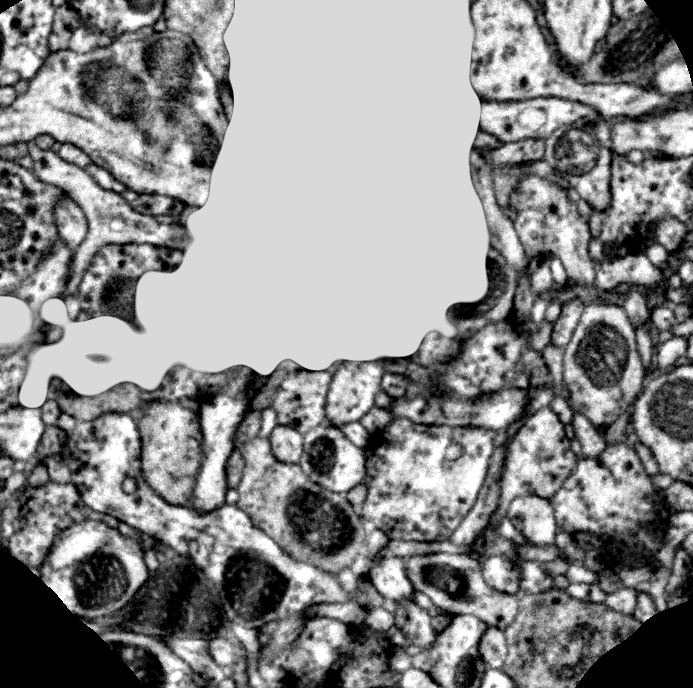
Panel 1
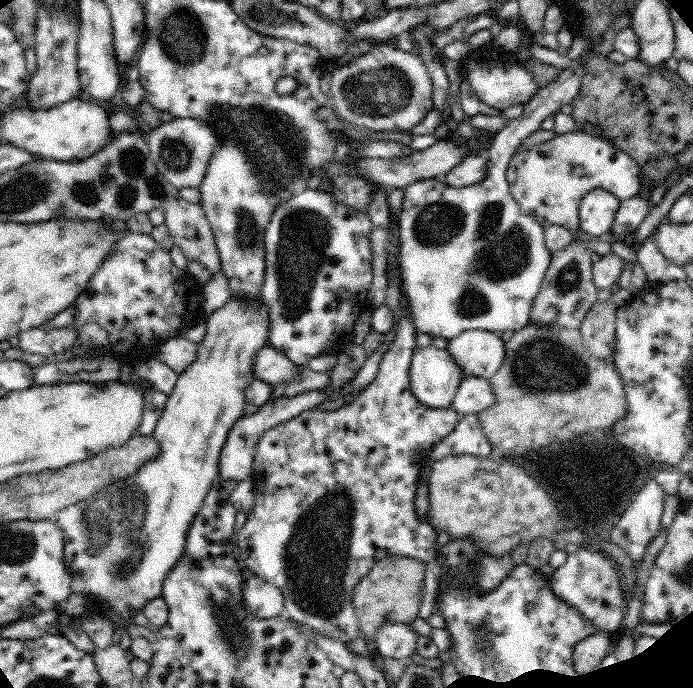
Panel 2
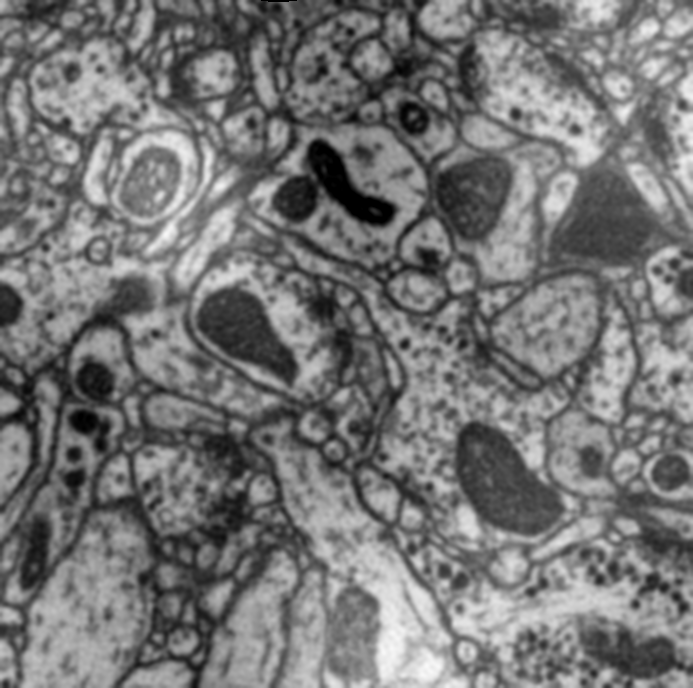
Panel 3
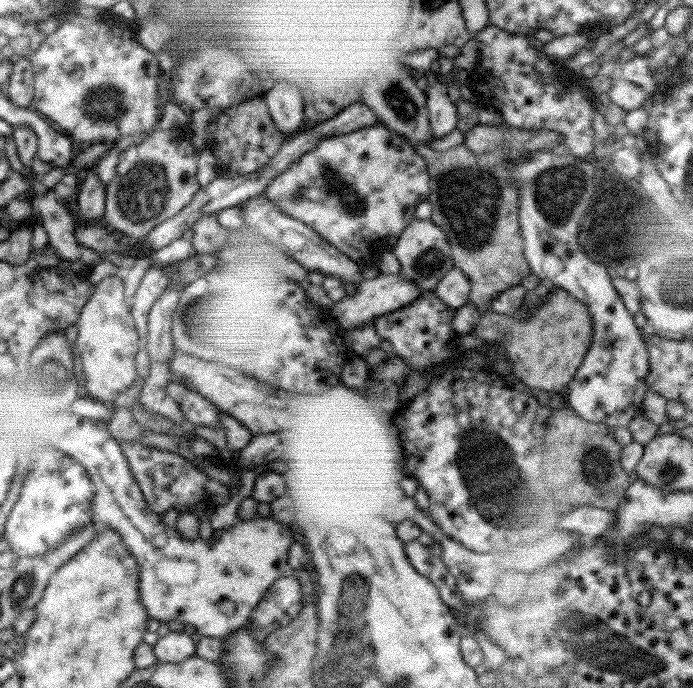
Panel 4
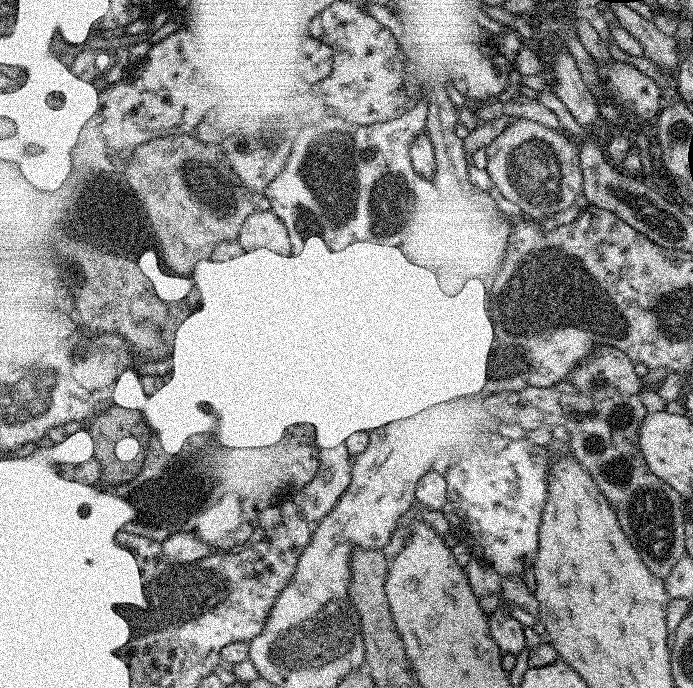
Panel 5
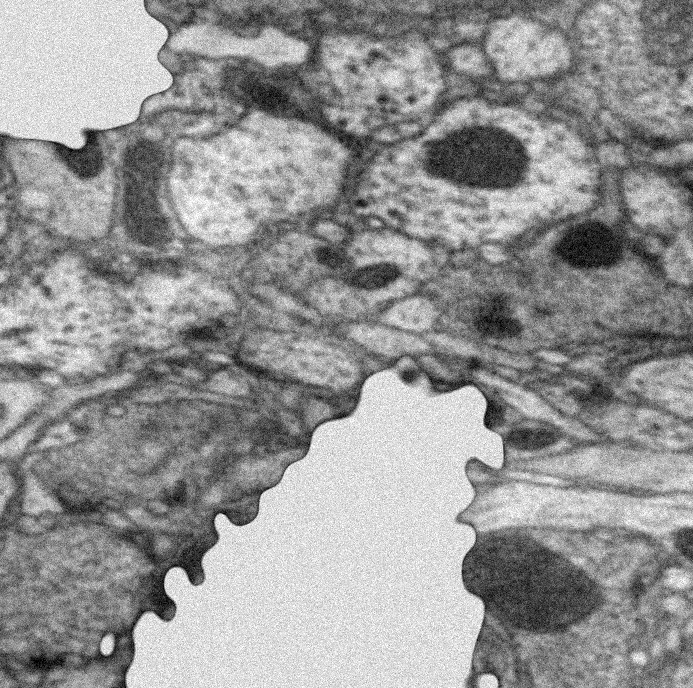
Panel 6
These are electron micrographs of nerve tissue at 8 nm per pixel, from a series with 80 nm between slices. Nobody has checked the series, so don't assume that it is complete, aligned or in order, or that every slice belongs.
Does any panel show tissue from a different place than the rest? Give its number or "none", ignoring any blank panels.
6

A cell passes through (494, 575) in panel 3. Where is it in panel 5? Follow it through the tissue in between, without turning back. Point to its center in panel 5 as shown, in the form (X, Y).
(181, 549)

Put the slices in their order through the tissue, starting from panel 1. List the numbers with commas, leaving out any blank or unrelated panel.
1, 4, 3, 2, 5

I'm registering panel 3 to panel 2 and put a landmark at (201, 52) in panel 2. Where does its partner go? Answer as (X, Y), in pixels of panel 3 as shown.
(23, 301)

